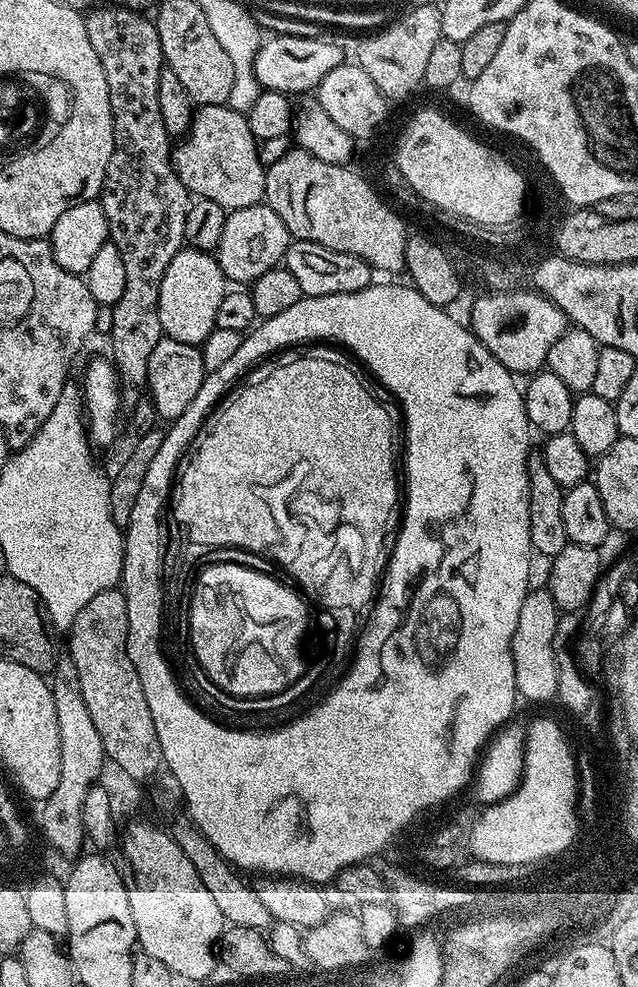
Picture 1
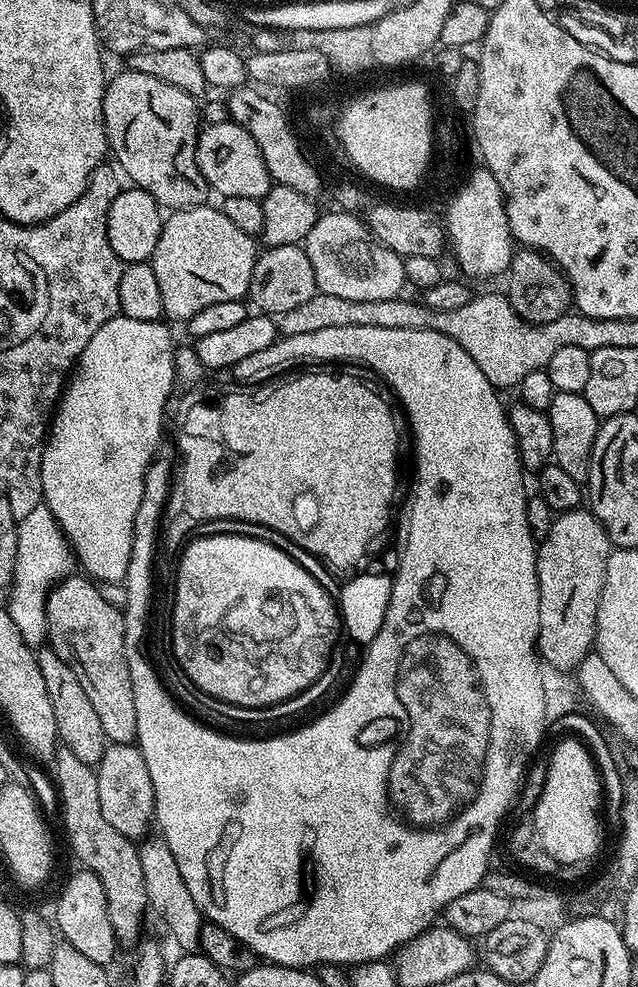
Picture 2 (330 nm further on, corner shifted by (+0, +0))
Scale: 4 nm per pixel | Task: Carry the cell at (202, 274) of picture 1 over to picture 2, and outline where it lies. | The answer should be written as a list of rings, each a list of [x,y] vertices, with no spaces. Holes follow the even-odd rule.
[[[208,207],[177,208],[169,211],[162,226],[162,234],[158,238],[158,246],[152,255],[150,263],[154,270],[154,278],[158,278],[159,293],[162,294],[162,310],[169,321],[180,320],[180,322],[186,322],[190,318],[194,318],[194,314],[198,314],[198,310],[212,305],[213,302],[234,302],[235,300],[244,300],[247,297],[248,287],[250,286],[250,274],[254,274],[254,262],[258,255],[257,241],[250,234],[244,233],[243,230],[238,230],[238,226],[234,226],[234,222],[230,222],[230,218],[226,218],[226,214],[222,214],[219,207]]]

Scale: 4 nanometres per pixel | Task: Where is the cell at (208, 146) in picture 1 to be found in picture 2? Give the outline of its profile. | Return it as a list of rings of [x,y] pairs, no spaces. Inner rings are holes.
[[[123,71],[113,80],[111,77],[104,90],[104,125],[108,135],[108,147],[111,155],[116,155],[115,163],[119,171],[127,179],[129,176],[132,179],[129,181],[135,187],[146,190],[146,194],[155,198],[161,209],[201,207],[207,201],[204,199],[210,196],[210,189],[202,178],[202,170],[198,170],[196,161],[196,143],[202,127],[202,112],[198,107],[197,97],[186,94],[186,90],[178,90],[178,86],[170,86],[170,82],[150,78],[150,74]]]

